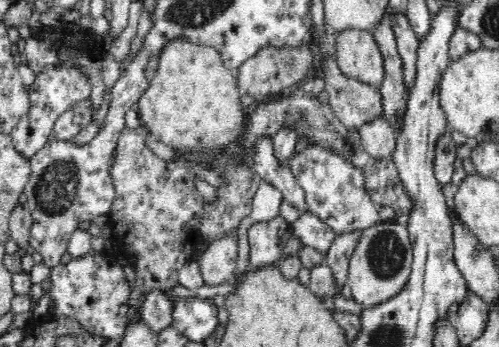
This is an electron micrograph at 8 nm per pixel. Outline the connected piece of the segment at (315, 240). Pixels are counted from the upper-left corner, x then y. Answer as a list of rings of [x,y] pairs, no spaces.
[[[309,210],[300,213],[299,218],[291,223],[291,228],[292,235],[302,242],[303,246],[313,247],[323,253],[327,252],[336,237],[333,227]]]

